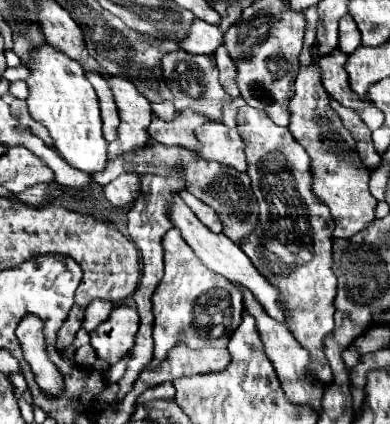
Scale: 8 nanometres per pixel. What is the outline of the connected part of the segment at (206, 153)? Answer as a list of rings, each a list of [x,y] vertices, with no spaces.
[[[207,123],[199,127],[195,133],[203,143],[203,147],[197,151],[199,157],[231,165],[237,171],[247,169],[245,143],[239,137],[237,129],[229,129],[223,123]]]

